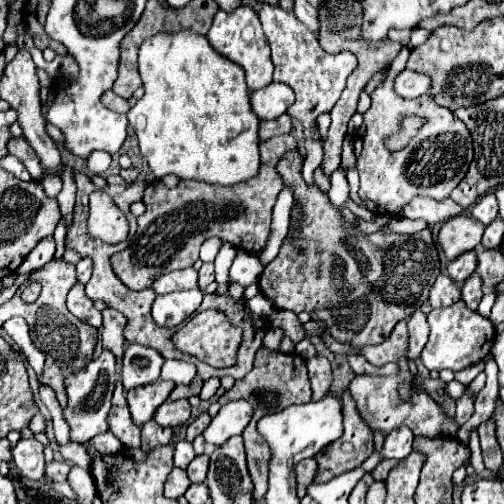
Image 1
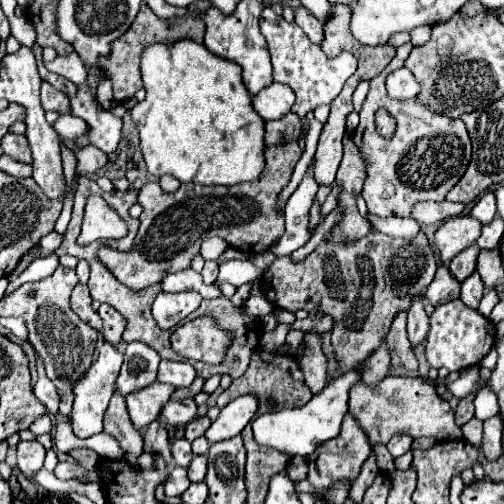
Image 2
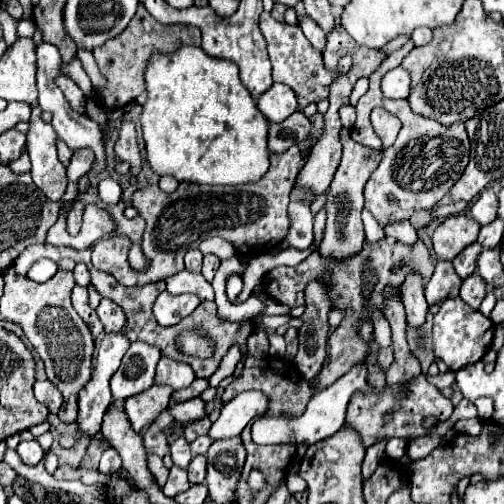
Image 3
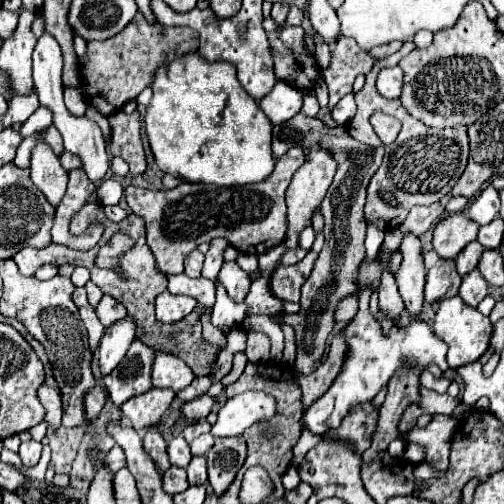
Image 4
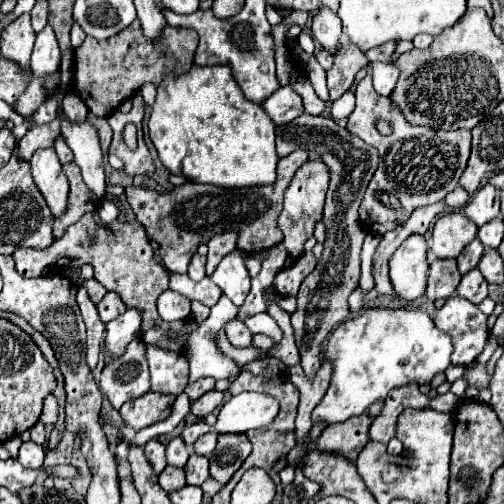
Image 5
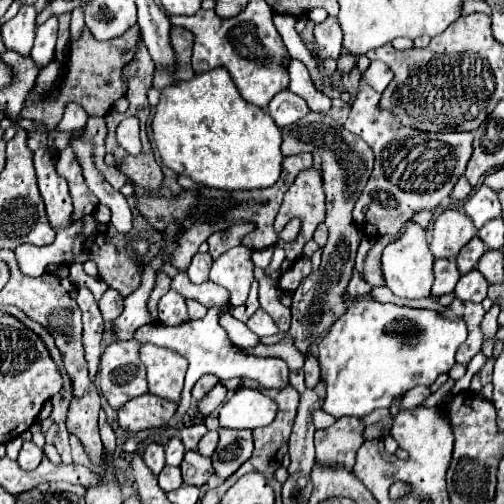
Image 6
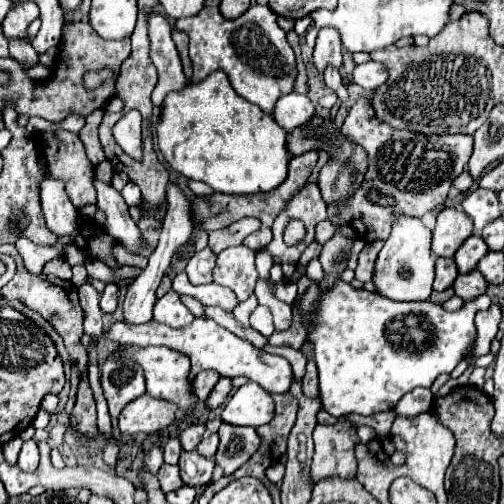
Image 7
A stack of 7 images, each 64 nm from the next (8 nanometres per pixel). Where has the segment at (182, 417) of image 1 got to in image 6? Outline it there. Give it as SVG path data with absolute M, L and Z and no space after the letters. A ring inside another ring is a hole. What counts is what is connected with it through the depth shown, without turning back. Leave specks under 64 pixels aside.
M218 382L210 392L208 392L208 396L204 398L204 400L200 400L198 402L198 410L200 410L200 414L204 414L204 416L208 416L210 412L214 412L222 402L224 402L224 398L226 398L226 386L222 384L222 382Z

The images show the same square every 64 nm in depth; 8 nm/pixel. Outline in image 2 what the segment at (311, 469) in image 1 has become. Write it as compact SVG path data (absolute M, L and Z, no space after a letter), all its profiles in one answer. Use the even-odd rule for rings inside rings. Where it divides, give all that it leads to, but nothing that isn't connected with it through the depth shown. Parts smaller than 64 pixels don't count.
M296 456L296 458L290 460L286 472L288 472L288 476L290 476L292 482L298 482L298 480L304 480L306 478L306 468L308 468L306 460L302 456Z

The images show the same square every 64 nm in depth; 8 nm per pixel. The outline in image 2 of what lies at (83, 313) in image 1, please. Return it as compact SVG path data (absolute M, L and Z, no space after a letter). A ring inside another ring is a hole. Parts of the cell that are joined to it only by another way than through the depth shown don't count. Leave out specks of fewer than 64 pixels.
M78 284L74 290L72 290L72 300L70 300L70 304L72 304L72 310L86 322L86 324L90 324L94 330L102 330L102 322L100 322L100 316L98 316L98 312L94 312L92 310L92 298L90 298L90 294L88 294L88 290L82 286L82 284Z

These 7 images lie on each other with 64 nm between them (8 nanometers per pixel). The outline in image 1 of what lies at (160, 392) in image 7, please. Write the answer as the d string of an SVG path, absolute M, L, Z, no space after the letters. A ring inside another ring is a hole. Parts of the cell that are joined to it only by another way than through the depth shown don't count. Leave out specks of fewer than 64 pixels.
M166 360L160 372L162 380L170 380L174 384L190 384L194 376L196 376L194 364L184 360Z

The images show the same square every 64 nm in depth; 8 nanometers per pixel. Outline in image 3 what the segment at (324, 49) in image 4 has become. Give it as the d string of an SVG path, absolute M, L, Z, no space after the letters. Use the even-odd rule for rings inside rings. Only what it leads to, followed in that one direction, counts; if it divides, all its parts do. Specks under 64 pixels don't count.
M304 16L304 18L300 20L300 28L302 28L304 36L310 40L310 44L312 44L314 48L318 48L320 52L324 52L324 48L326 48L326 34L324 34L308 16Z

